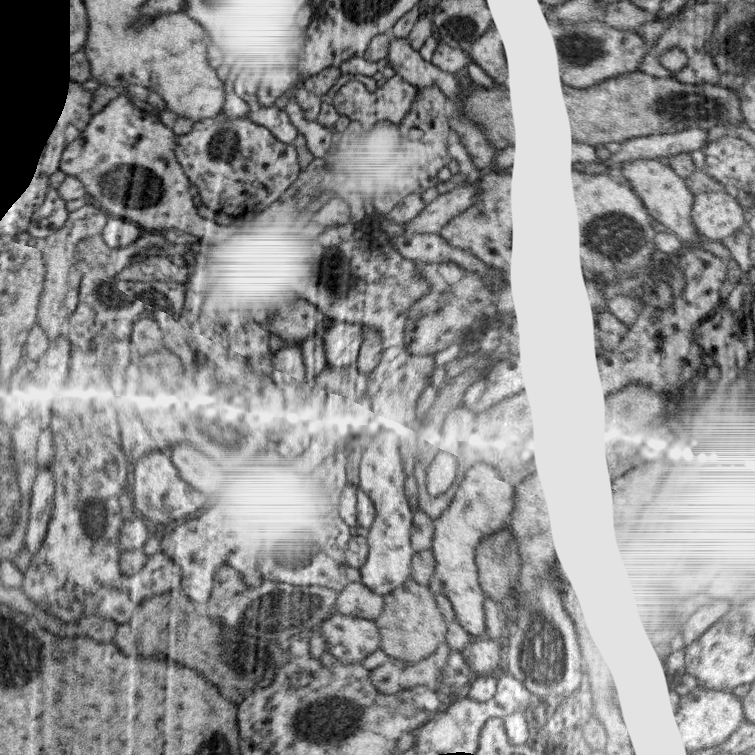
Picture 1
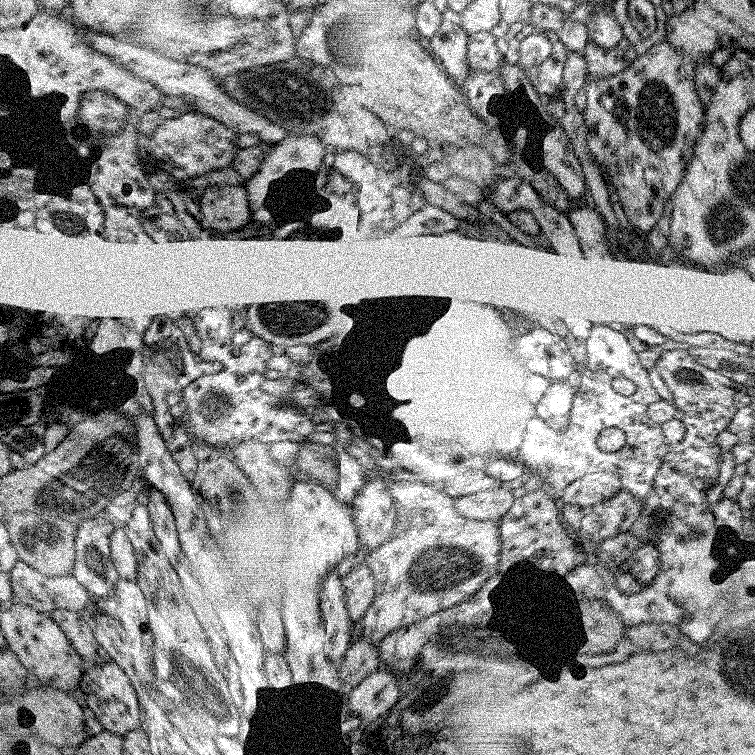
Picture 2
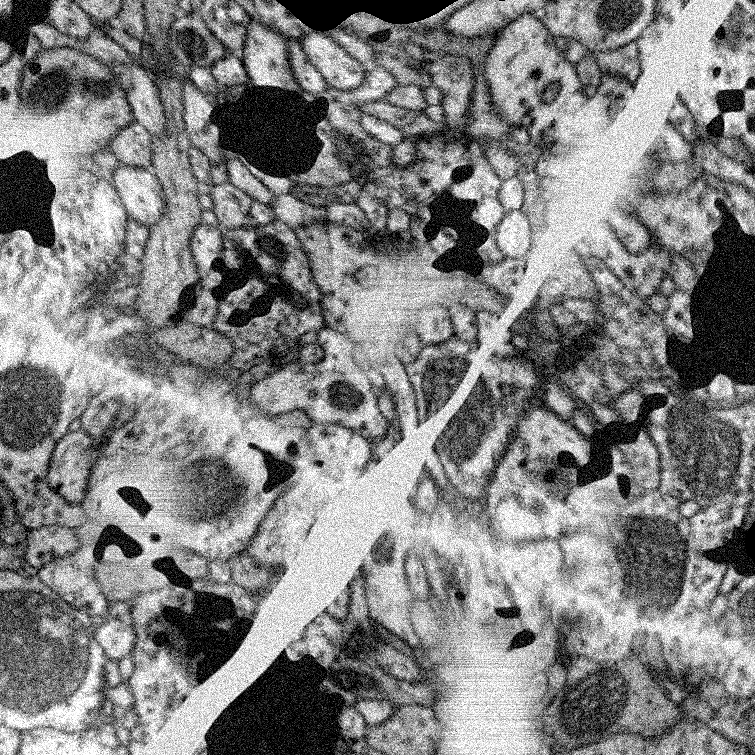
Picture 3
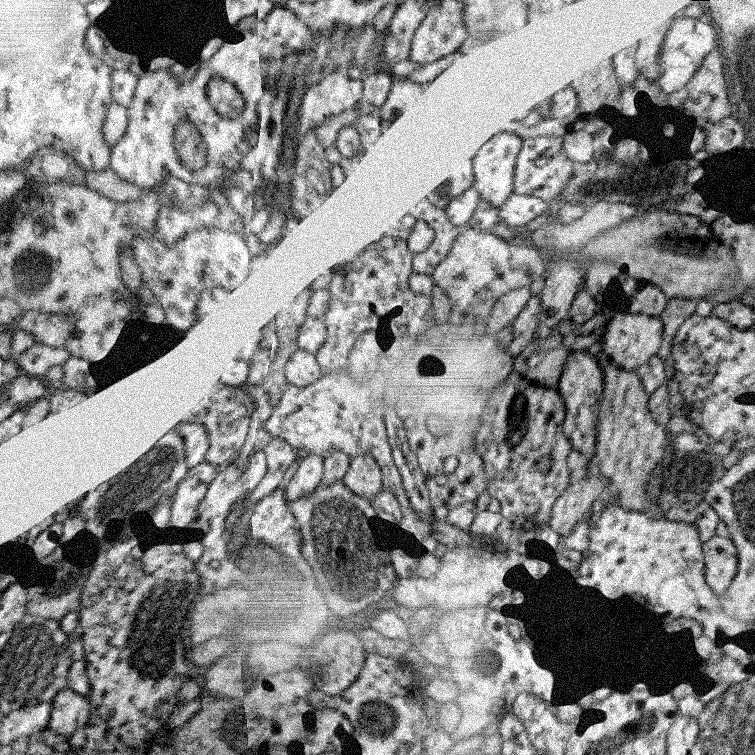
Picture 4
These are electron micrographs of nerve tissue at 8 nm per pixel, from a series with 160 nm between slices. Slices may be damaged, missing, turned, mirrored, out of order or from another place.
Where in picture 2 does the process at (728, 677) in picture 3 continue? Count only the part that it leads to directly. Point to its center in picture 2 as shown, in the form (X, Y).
(729, 519)

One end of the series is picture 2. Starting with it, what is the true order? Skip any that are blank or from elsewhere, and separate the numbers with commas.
2, 1, 4, 3

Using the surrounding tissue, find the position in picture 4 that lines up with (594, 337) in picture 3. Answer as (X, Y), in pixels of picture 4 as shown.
(240, 393)

